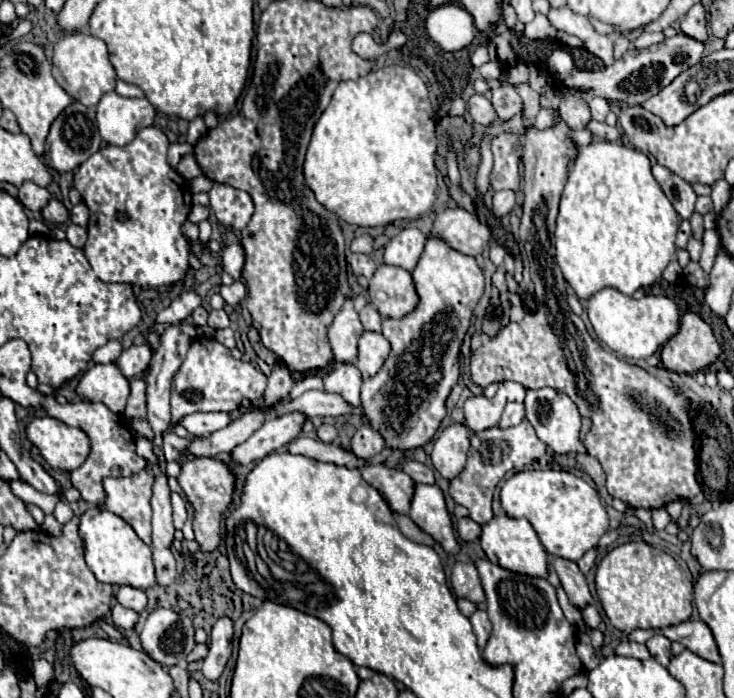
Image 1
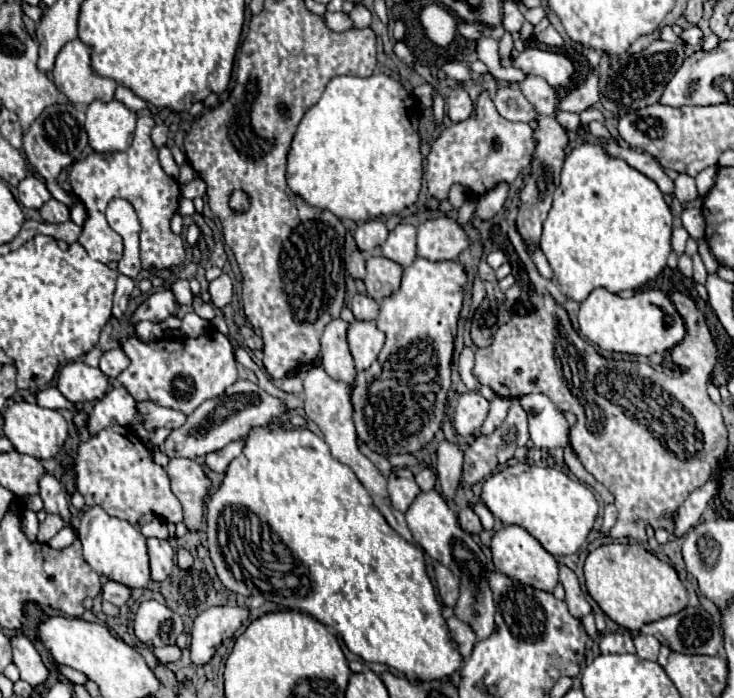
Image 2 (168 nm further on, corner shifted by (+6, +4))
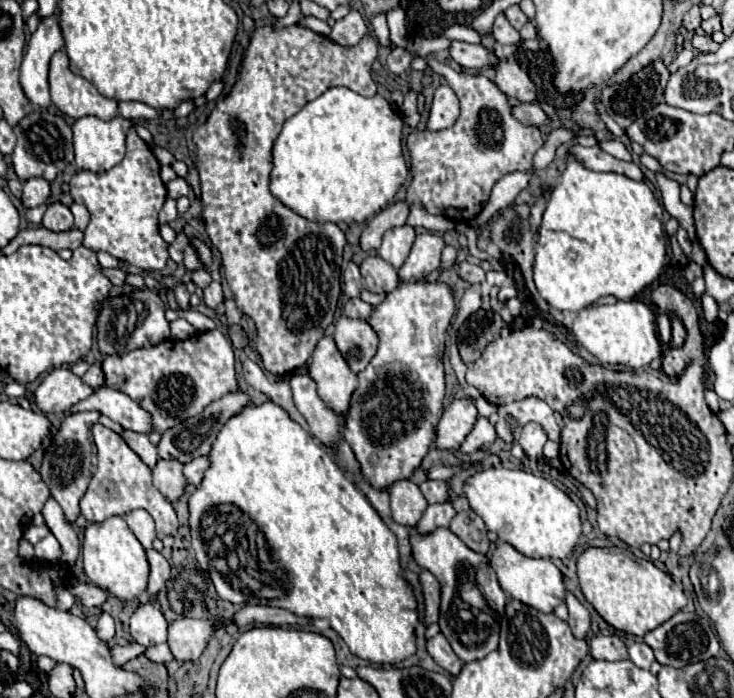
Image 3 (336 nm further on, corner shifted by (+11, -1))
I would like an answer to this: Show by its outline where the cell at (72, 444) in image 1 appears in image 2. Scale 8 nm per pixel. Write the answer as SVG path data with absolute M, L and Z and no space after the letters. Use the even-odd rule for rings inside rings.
M24 400L14 402L12 406L8 406L4 410L2 430L4 430L6 438L12 442L16 452L28 454L28 456L34 456L34 458L42 458L42 460L48 460L54 454L58 454L64 440L68 438L68 424L58 410L40 408L38 404L28 404Z

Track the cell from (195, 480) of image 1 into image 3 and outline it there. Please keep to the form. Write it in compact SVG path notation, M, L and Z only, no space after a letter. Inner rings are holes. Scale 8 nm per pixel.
M159 459L153 469L153 483L169 503L177 503L187 487L183 465L177 463L177 459Z

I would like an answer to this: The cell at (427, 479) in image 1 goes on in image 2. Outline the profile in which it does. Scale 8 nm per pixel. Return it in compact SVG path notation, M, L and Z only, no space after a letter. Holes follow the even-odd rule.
M422 468L418 474L416 474L416 482L418 486L424 490L424 492L430 492L436 488L436 474L428 468Z

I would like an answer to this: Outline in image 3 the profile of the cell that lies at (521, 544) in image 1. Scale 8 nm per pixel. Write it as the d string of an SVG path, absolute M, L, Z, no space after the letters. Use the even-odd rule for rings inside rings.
M497 541L493 555L489 559L493 571L497 573L499 585L505 593L509 593L511 597L519 599L525 605L531 605L539 611L551 613L555 609L557 603L563 601L565 597L565 585L563 585L563 575L561 571L549 561L549 559L533 559L533 557L525 557L523 553L519 553L513 545L505 543L505 541Z

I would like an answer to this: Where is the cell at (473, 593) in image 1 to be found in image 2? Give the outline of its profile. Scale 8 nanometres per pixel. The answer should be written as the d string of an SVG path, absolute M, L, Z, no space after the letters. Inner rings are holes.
M442 564L434 566L436 572L436 586L438 586L438 594L444 602L444 606L454 606L458 600L458 584L460 580Z

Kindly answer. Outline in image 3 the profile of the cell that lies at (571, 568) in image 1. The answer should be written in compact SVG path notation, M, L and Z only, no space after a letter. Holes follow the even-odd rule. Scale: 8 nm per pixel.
M567 591L567 595L565 595L565 603L569 607L569 619L567 619L567 623L569 623L571 631L573 631L573 635L585 639L587 633L589 633L589 623L591 623L589 611L575 599L575 595L571 591Z

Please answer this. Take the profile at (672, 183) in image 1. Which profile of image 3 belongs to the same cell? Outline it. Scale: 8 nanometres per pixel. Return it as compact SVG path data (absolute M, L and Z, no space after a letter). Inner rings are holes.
M573 145L571 147L571 155L575 159L581 159L591 171L613 171L613 173L621 173L627 175L635 181L645 181L645 173L641 171L641 167L633 161L619 161L615 157L611 157L609 153L605 153L599 145L595 147L581 147L581 145Z

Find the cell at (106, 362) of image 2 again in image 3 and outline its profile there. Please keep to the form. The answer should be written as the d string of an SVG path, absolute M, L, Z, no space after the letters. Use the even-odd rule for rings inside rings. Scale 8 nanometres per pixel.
M93 363L93 365L89 367L89 371L83 375L83 381L85 381L87 385L91 385L93 389L103 387L103 385L105 385L105 373L103 373L103 369L101 369L101 363Z

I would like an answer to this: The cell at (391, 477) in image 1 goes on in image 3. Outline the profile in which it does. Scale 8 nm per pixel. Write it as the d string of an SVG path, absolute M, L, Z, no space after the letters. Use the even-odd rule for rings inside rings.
M409 479L395 481L389 487L389 495L391 495L393 519L401 525L407 525L407 527L417 525L417 521L421 519L421 515L427 507L427 501L421 495L419 487L415 483L411 483Z

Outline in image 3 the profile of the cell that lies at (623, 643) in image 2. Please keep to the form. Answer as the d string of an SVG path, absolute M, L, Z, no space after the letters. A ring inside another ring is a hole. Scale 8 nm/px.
M616 634L593 635L589 649L596 660L621 661L621 659L627 659L627 647Z

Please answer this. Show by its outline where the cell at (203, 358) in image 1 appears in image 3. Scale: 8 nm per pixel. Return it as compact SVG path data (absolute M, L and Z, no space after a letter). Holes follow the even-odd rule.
M217 329L197 333L185 341L169 339L153 347L107 355L103 361L103 373L107 379L105 385L129 395L153 415L153 425L159 433L199 415L205 405L237 389L233 345Z

